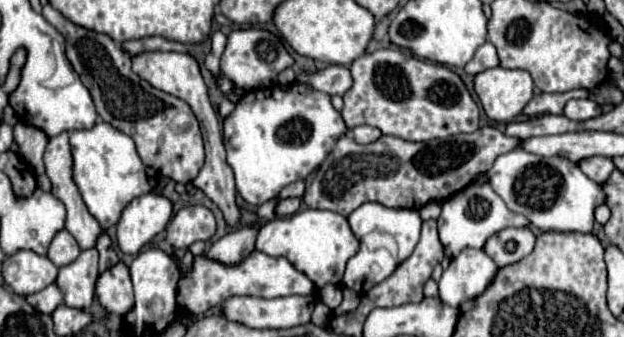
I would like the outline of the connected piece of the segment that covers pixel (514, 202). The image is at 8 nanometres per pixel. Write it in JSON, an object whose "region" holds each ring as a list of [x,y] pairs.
{"region":[[[523,148],[501,154],[489,170],[491,188],[505,200],[507,208],[523,214],[535,228],[547,232],[591,232],[595,208],[605,204],[605,194],[599,184],[589,180],[575,162],[561,156],[537,156]]]}

